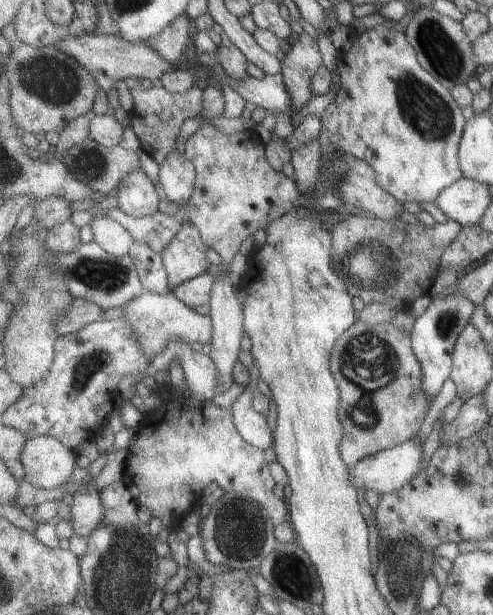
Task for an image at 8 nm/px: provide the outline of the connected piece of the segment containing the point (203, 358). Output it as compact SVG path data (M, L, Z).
M175 340L159 352L148 367L146 375L157 371L169 371L171 364L178 361L184 368L186 383L194 397L201 401L213 401L218 395L218 367L210 354L194 351L189 342Z

